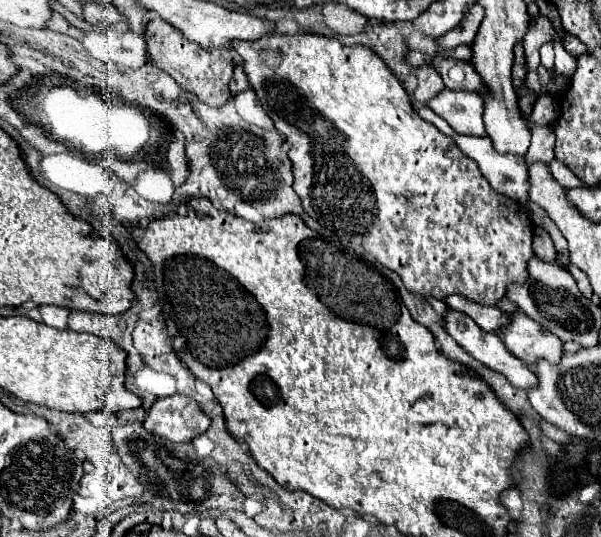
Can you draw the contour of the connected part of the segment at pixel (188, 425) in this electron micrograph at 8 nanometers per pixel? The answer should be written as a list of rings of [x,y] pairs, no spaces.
[[[174,394],[168,398],[158,398],[146,412],[142,426],[164,440],[190,442],[208,430],[210,418],[190,396]]]

